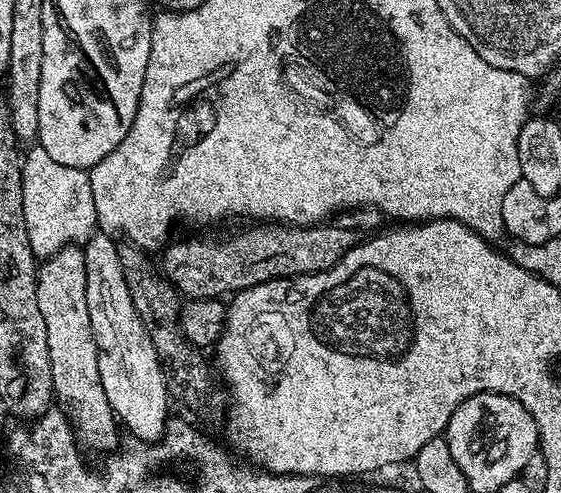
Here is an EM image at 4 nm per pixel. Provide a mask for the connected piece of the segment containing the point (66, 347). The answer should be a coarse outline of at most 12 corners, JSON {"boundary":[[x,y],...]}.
{"boundary":[[82,246],[38,268],[58,406],[84,452],[114,452]]}

